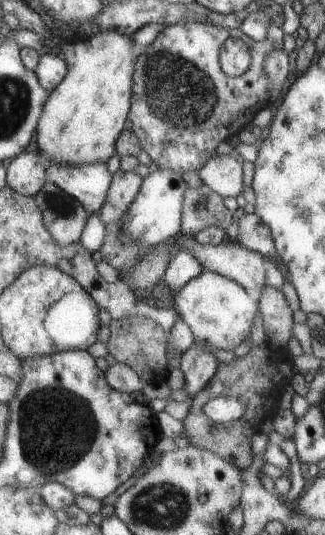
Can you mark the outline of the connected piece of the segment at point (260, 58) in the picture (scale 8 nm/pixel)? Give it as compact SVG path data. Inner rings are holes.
M194 22L176 24L163 28L159 36L138 56L134 72L134 100L129 118L132 130L137 133L155 163L166 171L198 172L216 155L221 142L225 142L247 129L255 114L269 106L269 82L263 72L265 56L271 50L283 48L285 31L283 27L271 26L264 41L256 41L241 29L229 30L214 24ZM228 38L243 39L252 46L252 66L241 76L225 74L220 63L220 50Z

